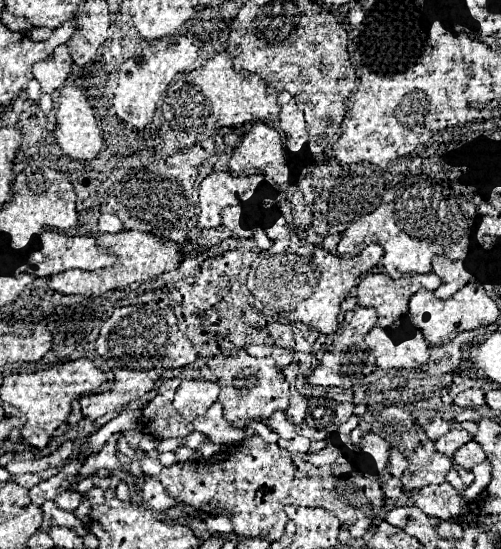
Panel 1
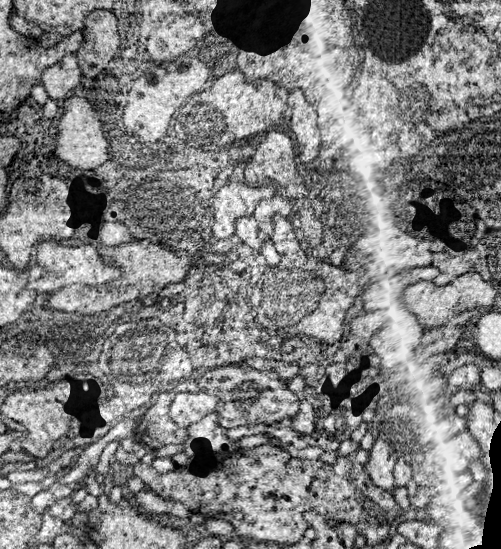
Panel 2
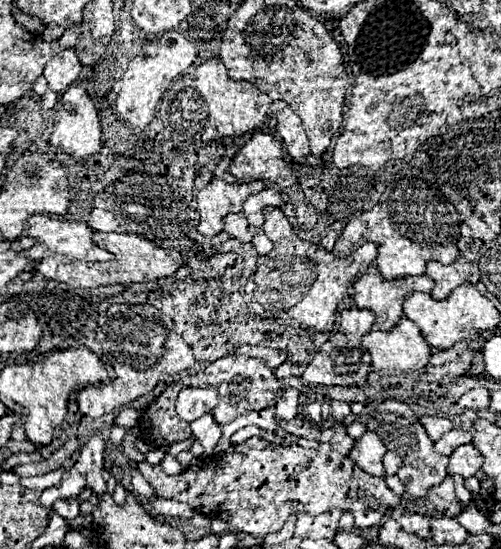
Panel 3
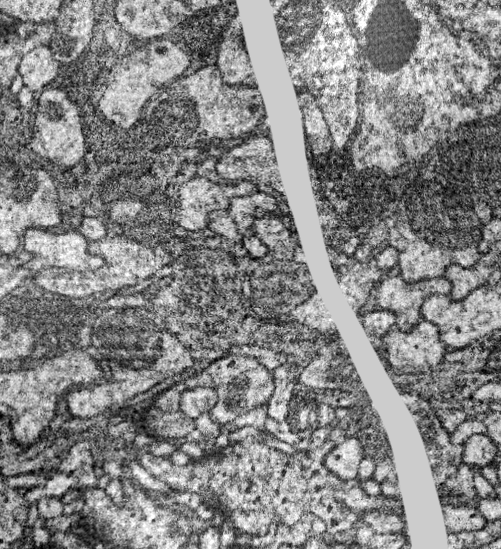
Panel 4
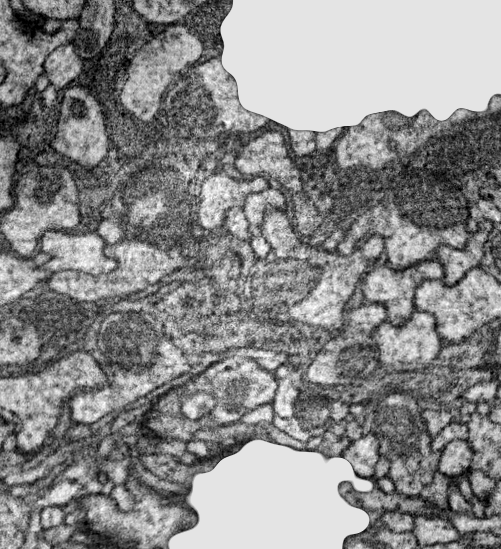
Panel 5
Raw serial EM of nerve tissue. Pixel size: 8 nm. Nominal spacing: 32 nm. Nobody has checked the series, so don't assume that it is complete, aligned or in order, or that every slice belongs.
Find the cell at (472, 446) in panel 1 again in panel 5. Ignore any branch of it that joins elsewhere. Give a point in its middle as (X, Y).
(456, 457)

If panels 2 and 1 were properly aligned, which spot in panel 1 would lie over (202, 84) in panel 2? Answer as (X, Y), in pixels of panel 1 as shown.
(190, 64)

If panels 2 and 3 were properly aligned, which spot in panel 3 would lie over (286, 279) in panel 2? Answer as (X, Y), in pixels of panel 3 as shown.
(278, 265)

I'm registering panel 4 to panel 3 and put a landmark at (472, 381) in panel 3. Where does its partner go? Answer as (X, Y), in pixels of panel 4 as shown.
(486, 376)

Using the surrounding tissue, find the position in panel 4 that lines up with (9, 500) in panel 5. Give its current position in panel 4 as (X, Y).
(6, 490)

